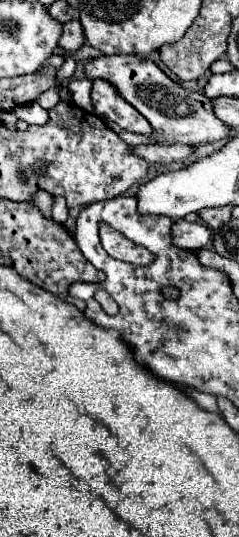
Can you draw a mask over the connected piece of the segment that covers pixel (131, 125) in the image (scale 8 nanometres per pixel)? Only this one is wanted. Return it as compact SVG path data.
M93 81L91 99L93 99L93 113L97 117L109 119L117 123L121 129L153 139L153 127L149 127L143 115L133 111L133 107L129 107L129 103L125 103L125 99L121 99L121 95L117 95L113 87L109 87L109 83Z

